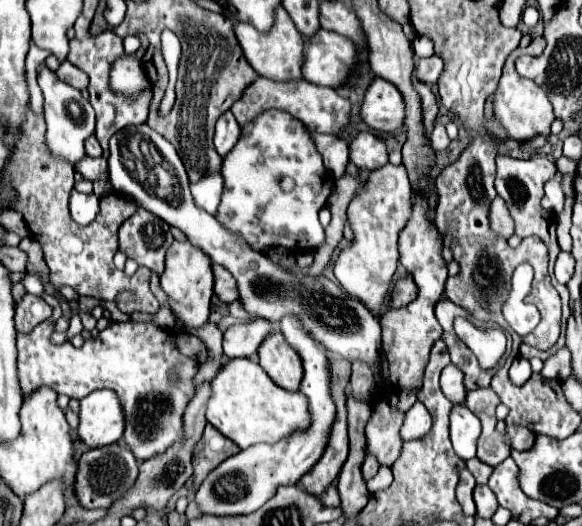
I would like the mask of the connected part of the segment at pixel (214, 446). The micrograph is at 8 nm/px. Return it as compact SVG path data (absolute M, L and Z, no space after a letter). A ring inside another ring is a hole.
M206 424L206 430L200 438L200 442L194 448L192 464L194 464L194 490L198 488L198 482L204 480L220 462L224 462L228 456L238 454L240 448L230 442L226 436L222 436L212 424Z

